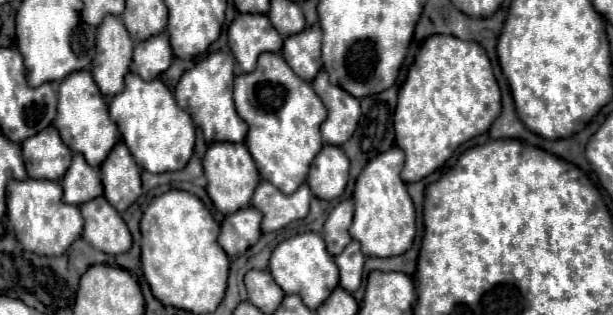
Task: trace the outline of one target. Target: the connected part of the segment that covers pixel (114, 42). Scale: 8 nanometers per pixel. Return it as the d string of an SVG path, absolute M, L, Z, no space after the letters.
M105 16L97 28L95 58L91 74L103 96L115 96L123 90L123 76L129 72L133 40L123 28L119 16Z

